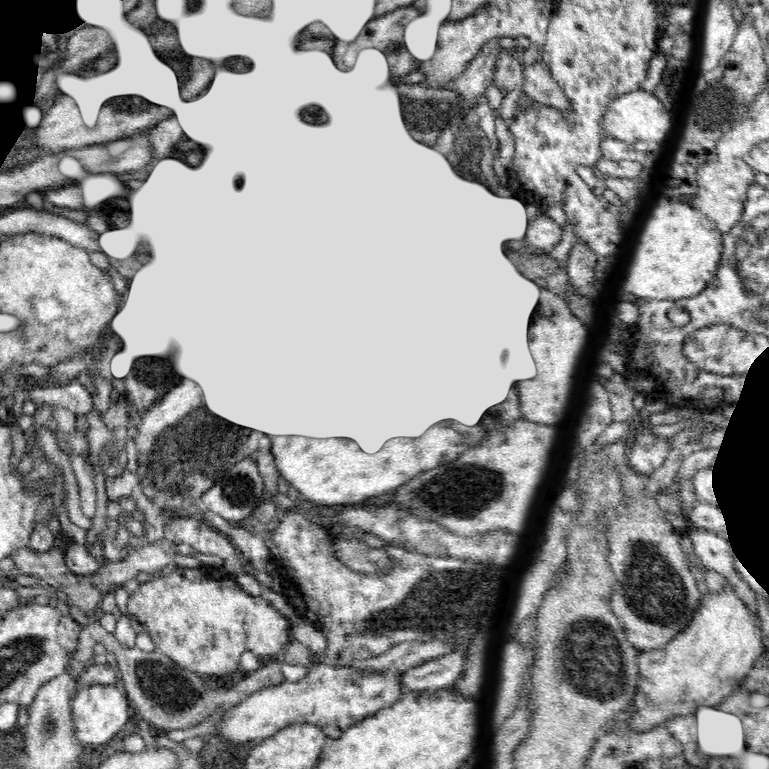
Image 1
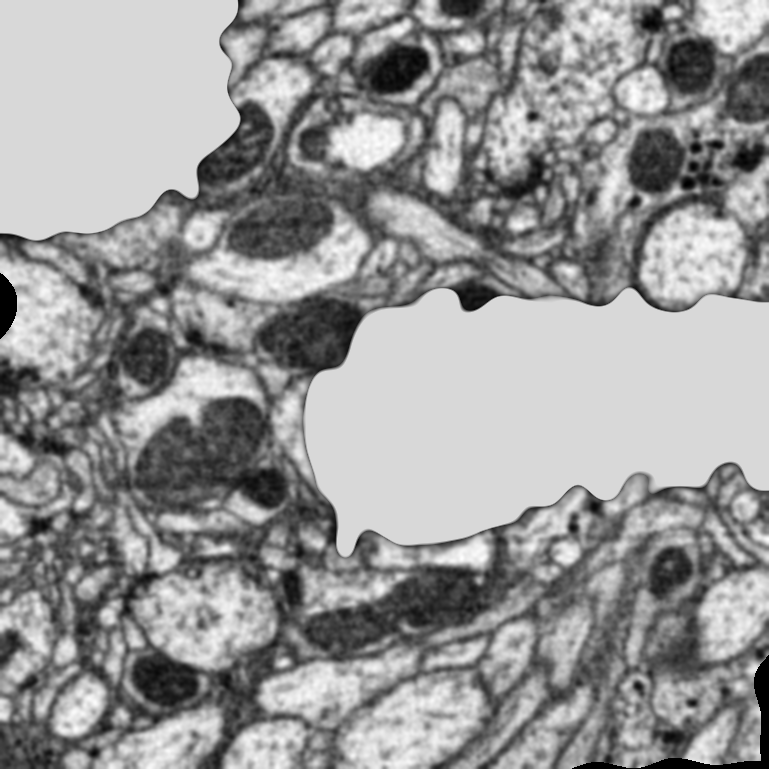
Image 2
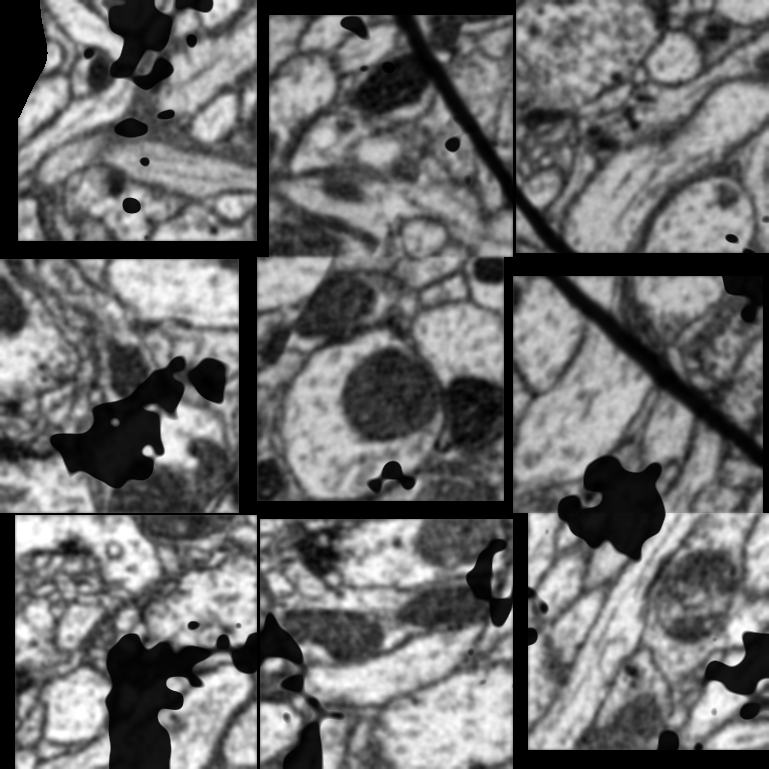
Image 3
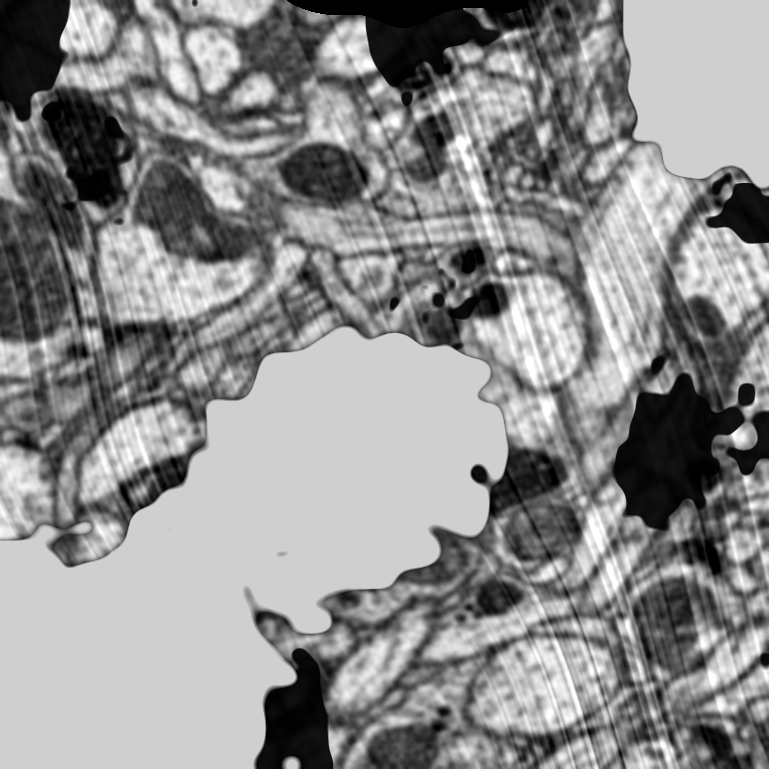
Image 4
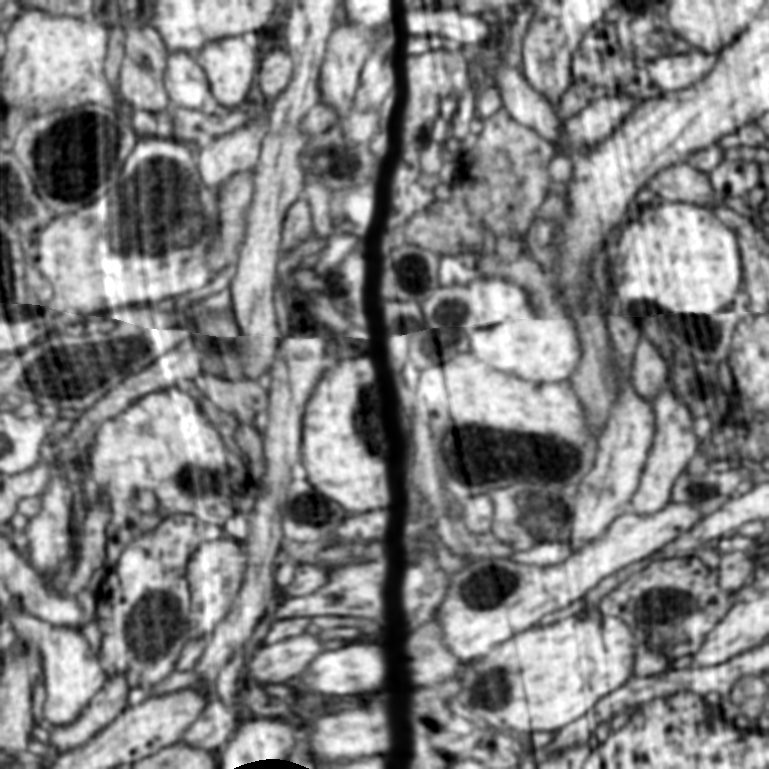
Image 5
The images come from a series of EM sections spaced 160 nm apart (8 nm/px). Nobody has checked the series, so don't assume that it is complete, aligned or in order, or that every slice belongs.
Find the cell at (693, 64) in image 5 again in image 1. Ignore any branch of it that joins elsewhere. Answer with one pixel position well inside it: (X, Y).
(643, 117)

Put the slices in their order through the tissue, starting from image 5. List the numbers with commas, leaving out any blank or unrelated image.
5, 4, 3, 2, 1

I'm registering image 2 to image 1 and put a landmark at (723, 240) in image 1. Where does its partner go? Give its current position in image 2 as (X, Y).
(742, 241)

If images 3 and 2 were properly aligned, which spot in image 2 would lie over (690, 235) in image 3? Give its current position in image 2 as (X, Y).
(690, 265)

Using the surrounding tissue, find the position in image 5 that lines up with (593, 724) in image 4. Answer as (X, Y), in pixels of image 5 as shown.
(583, 719)

